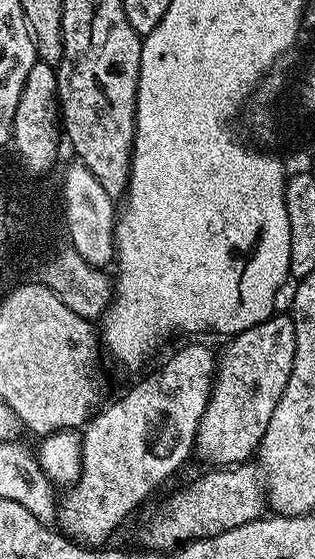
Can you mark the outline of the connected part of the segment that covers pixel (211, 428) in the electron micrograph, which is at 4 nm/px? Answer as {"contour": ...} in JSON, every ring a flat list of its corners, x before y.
{"contour":[[273,313,271,318,262,324,254,324,254,328,246,328,241,334,233,334,227,339,228,347,218,354,216,378,212,381,212,395,208,398,206,412,202,412,202,420,198,424,195,457,201,458,212,468,239,466,247,463,248,458,260,449,260,441,266,432,266,424,270,424,270,416,274,416,274,408,278,408,278,400,282,400,282,392,286,392,286,380,290,380,290,368,294,368,294,348,296,333,291,317,287,313]]}

